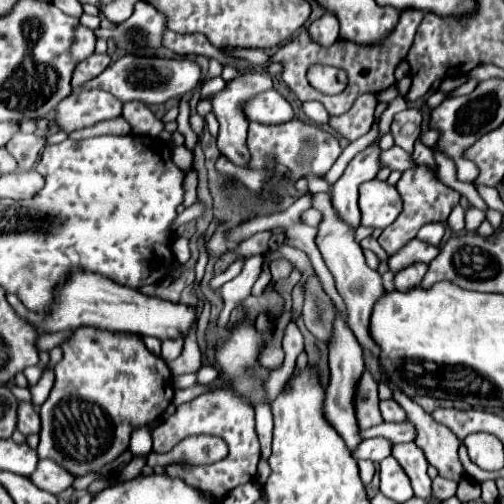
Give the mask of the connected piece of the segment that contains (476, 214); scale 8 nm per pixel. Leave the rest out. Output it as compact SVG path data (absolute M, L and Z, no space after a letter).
M470 208L470 210L465 211L465 230L467 232L472 232L472 234L476 234L478 232L478 228L480 228L480 224L484 222L484 212L482 210L478 210L478 208Z

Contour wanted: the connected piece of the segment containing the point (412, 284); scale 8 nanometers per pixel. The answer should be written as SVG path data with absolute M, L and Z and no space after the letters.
M422 262L412 264L412 266L404 268L404 270L400 270L400 272L394 276L396 290L400 290L400 292L408 292L408 290L420 286L420 282L422 282L426 270L428 270L428 266L422 264Z

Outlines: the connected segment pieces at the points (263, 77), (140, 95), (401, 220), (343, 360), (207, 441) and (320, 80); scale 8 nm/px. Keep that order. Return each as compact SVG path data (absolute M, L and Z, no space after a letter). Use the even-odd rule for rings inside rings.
M240 68L238 69L238 76L230 82L226 82L224 90L220 92L214 92L210 96L212 100L212 110L220 122L220 134L218 134L218 150L228 158L232 160L234 164L238 166L248 166L248 160L250 160L250 154L248 154L248 148L246 148L246 134L248 134L248 118L242 110L242 104L248 102L248 98L260 94L260 92L266 92L273 88L273 80L265 72L258 68Z
M124 56L118 62L112 62L104 74L92 78L84 84L84 88L100 88L106 92L112 92L122 102L140 100L150 104L162 104L170 98L176 98L178 94L184 94L196 86L200 80L200 66L190 60L160 60L160 58L136 58L136 56Z
M416 164L408 172L402 172L402 176L400 176L400 180L396 184L396 190L398 190L402 202L404 202L404 208L402 208L400 216L388 228L384 228L384 232L378 238L380 246L386 250L388 256L394 256L402 246L406 246L406 242L412 240L424 224L446 222L450 210L460 200L460 192L456 192L456 190L448 188L446 184L442 184L438 180L438 176L436 176L436 172L432 168L428 168L428 166L424 166L424 164Z
M336 310L336 318L332 322L332 338L328 342L328 366L330 366L330 380L324 390L324 406L322 406L324 418L334 426L334 430L342 436L346 446L352 450L362 440L358 436L358 424L354 418L352 398L354 398L354 386L364 370L364 358L362 358L362 346L358 344L356 336L348 330L348 326L338 310Z
M190 436L182 440L174 450L166 454L148 454L148 466L166 466L170 462L186 462L186 464L212 464L222 460L228 454L228 448L222 438L216 436Z
M312 66L308 70L308 80L312 86L316 86L320 92L326 94L338 94L348 84L346 72L332 66Z

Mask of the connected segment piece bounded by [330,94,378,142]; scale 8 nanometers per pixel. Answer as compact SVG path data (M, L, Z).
M364 94L360 98L356 98L354 106L340 116L332 116L330 124L334 130L338 130L344 138L348 138L350 142L364 136L374 122L374 110L376 110L376 94Z

